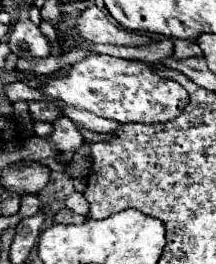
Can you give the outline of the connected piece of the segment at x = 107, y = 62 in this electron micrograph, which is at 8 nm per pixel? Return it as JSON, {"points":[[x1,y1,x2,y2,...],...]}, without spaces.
{"points":[[88,56,86,60,72,66,68,76,50,78,42,88,46,96,52,96,54,102,28,102,32,120,52,122,56,116,62,116,62,108,56,106,58,100,84,108,96,116,104,116,110,120,118,120,120,124,140,122,140,124,164,124,180,116,180,112,188,104,188,92,178,84,160,78,152,72,144,62,138,60,122,60,112,56]]}

